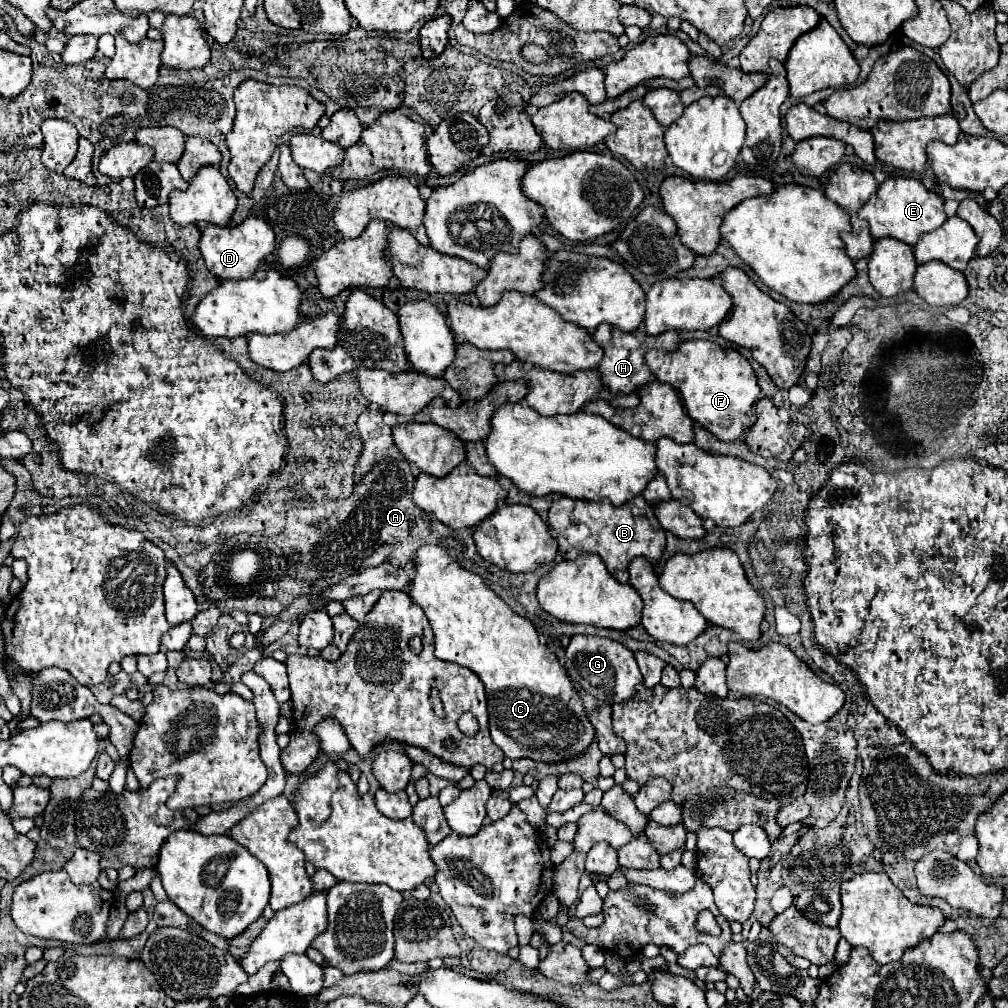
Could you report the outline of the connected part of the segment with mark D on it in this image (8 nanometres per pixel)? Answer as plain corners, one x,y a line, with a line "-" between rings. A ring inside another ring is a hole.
247,218
239,226
215,226
209,224
201,236
201,254
205,258
205,266
219,280
247,280
259,268
259,264
275,250
275,232
271,226
259,218

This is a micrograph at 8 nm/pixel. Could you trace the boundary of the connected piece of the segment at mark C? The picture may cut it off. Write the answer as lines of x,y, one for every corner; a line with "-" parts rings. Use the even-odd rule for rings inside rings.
421,546
415,554
415,570
417,574
411,582
409,594
431,622
435,632
435,656
465,666
481,678
487,692
491,738
507,758
529,758
547,764
565,762
573,760
573,756
581,756
589,744
597,742
595,728
589,722
579,692
573,688
559,658
539,642
537,630
529,620
513,612
491,588
485,586
481,576
451,560
441,546

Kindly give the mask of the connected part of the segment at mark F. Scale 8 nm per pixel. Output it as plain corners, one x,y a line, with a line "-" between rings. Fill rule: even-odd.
689,340
683,342
683,358
681,362
673,356
679,356
681,350
675,354
667,354
661,350
649,350
645,360
651,366
657,380
671,384
683,398
683,404
691,416
693,422
709,430
713,436
717,436
723,442
735,442
745,436
745,430
749,430
755,420
755,404
761,396
761,388
757,384
755,370
733,348
719,348
717,344
709,340

